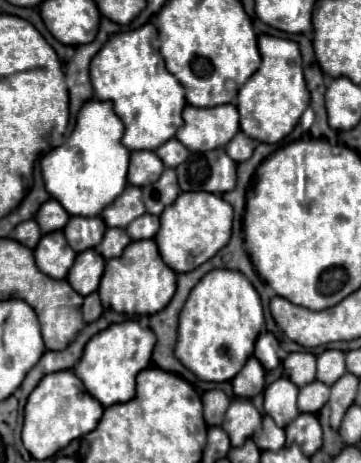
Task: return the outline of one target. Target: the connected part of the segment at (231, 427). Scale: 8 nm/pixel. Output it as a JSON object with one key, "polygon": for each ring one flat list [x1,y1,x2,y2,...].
{"polygon":[[234,399,226,411,222,429,226,429,232,447,248,441,258,429,262,429,262,415,256,411,252,401]]}

